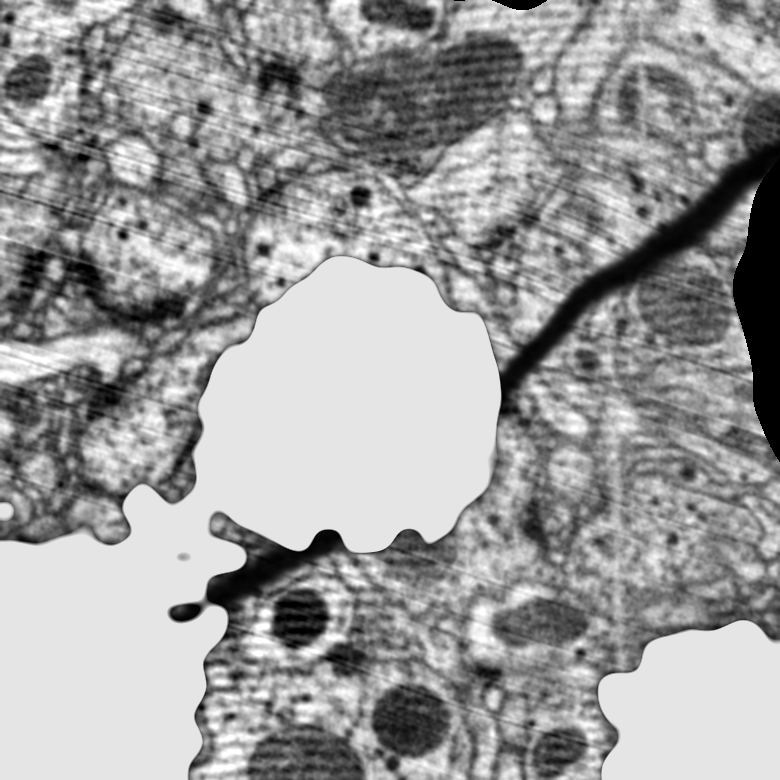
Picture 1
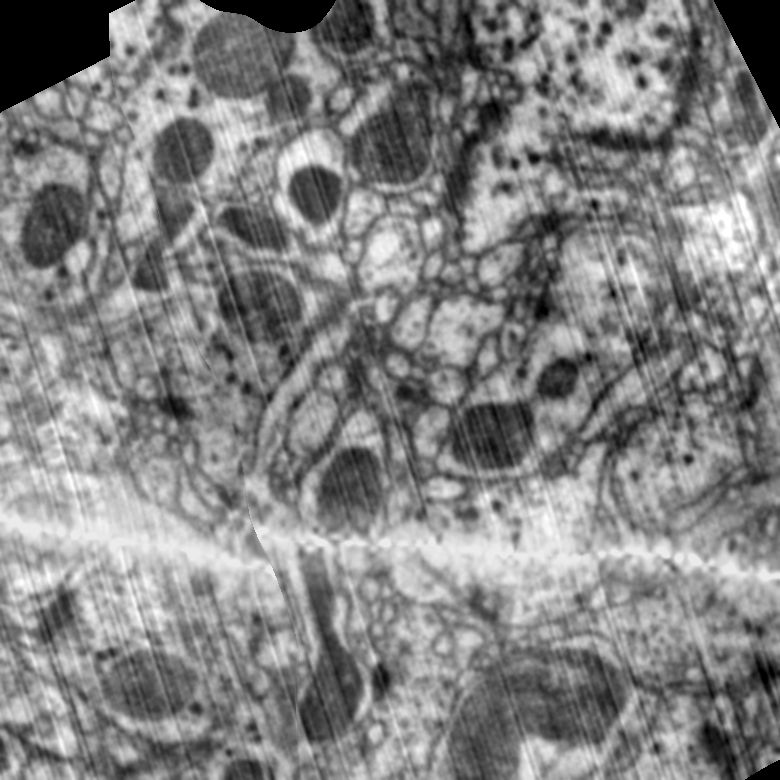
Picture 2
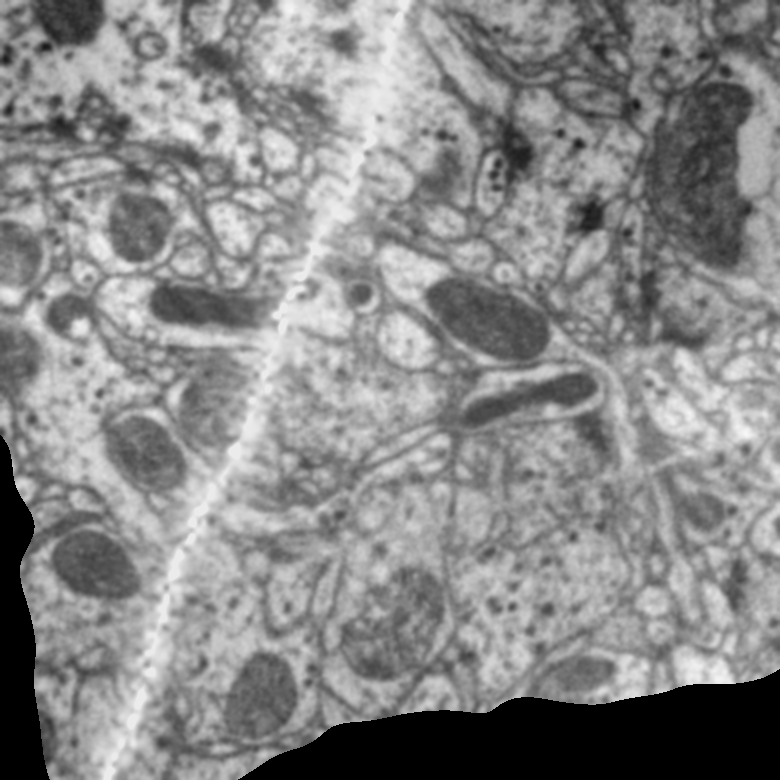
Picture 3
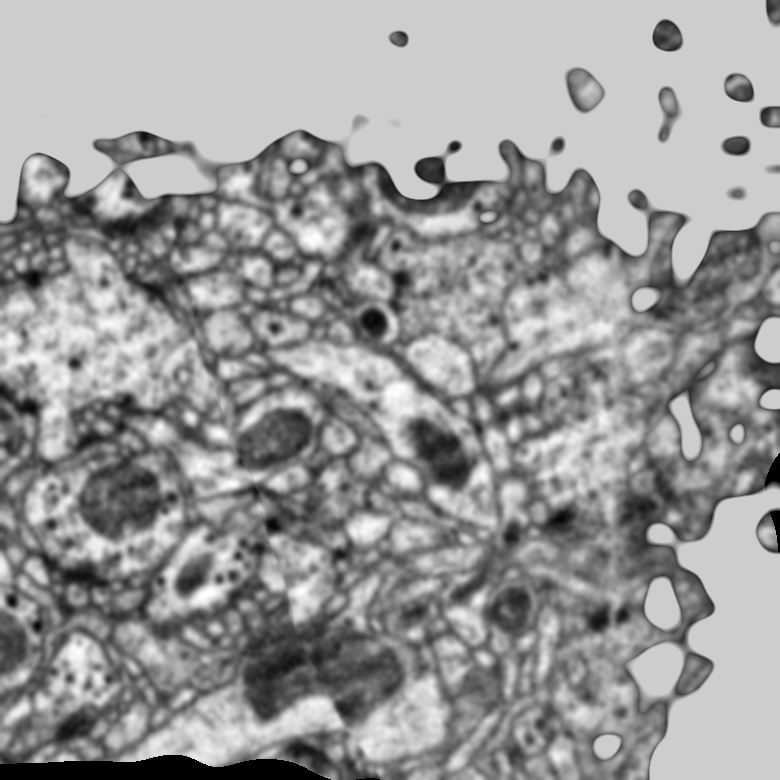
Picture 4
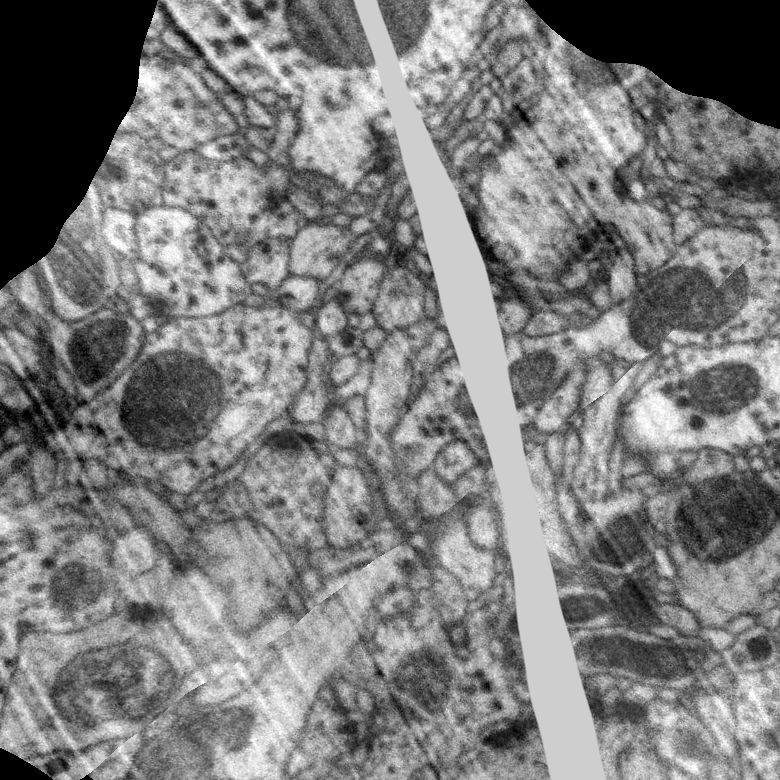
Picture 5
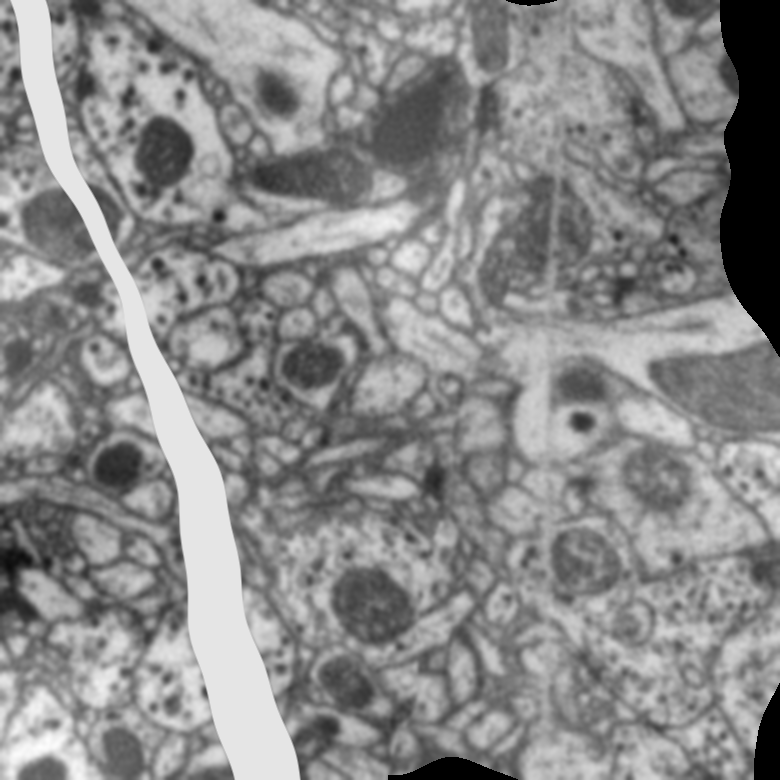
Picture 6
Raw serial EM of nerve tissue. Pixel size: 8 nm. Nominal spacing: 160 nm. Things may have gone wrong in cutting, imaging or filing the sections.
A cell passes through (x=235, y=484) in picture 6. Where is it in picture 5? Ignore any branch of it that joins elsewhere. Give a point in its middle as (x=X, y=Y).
(x=330, y=320)

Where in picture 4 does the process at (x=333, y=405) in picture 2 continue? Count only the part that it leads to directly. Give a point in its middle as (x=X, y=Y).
(x=443, y=363)

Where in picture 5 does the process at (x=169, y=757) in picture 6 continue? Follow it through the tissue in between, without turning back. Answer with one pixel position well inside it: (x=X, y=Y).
(x=117, y=231)

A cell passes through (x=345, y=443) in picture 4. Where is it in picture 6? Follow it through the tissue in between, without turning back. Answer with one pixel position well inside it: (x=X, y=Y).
(x=300, y=322)

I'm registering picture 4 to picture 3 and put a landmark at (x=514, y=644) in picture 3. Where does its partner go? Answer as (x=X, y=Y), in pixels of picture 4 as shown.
(x=750, y=381)

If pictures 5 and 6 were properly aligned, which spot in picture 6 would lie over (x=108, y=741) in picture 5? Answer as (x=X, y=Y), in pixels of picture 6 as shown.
(x=705, y=453)

